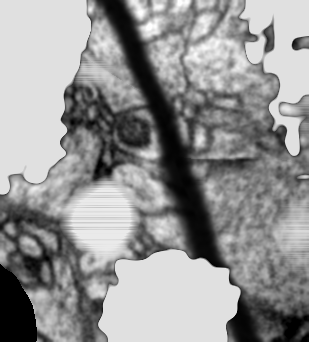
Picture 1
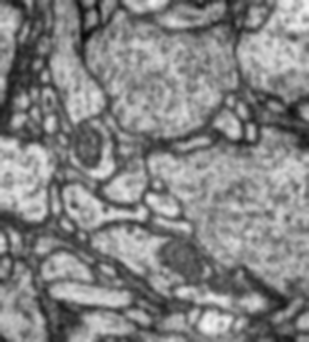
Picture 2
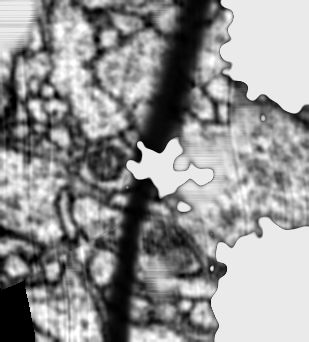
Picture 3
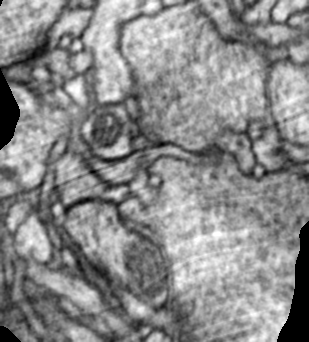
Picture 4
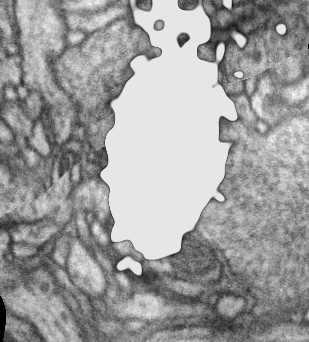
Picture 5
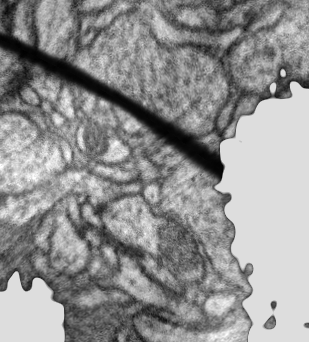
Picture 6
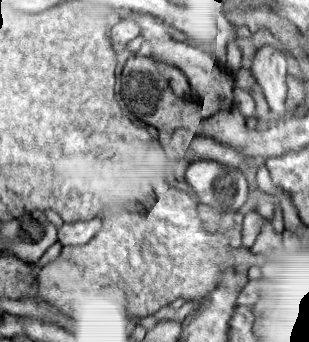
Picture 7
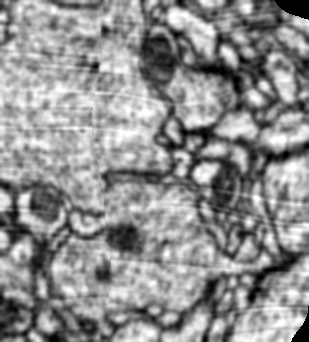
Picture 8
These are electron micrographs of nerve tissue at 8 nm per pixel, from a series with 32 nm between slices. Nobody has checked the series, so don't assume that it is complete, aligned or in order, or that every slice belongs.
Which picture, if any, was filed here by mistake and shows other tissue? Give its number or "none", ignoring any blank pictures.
none

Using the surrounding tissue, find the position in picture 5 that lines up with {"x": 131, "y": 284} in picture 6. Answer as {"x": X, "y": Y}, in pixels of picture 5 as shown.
{"x": 145, "y": 309}

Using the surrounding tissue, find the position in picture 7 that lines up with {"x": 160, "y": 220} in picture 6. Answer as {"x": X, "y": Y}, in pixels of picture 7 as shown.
{"x": 151, "y": 121}

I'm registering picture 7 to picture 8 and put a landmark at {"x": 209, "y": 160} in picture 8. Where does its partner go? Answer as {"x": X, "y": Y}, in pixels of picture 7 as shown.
{"x": 203, "y": 160}

